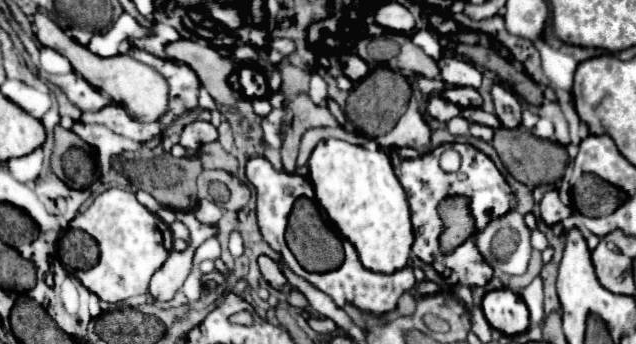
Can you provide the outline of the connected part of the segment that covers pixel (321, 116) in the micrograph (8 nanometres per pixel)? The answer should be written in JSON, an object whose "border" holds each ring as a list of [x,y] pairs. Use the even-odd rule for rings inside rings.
{"border":[[[297,94],[291,102],[285,106],[285,120],[281,126],[283,134],[283,168],[285,172],[295,172],[295,160],[297,160],[297,146],[305,130],[317,128],[317,126],[339,126],[339,122],[333,118],[327,106],[317,106],[311,102],[307,94]]]}

